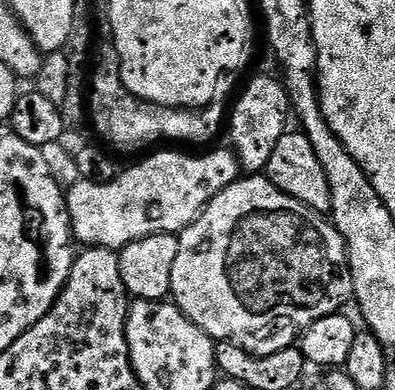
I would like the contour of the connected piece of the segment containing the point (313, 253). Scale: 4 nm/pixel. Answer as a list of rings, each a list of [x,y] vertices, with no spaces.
[[[264,174],[246,175],[224,188],[197,221],[179,233],[177,241],[179,255],[171,269],[172,303],[215,342],[241,340],[279,321],[304,330],[327,314],[341,312],[353,294],[347,246],[332,219],[291,198]]]

